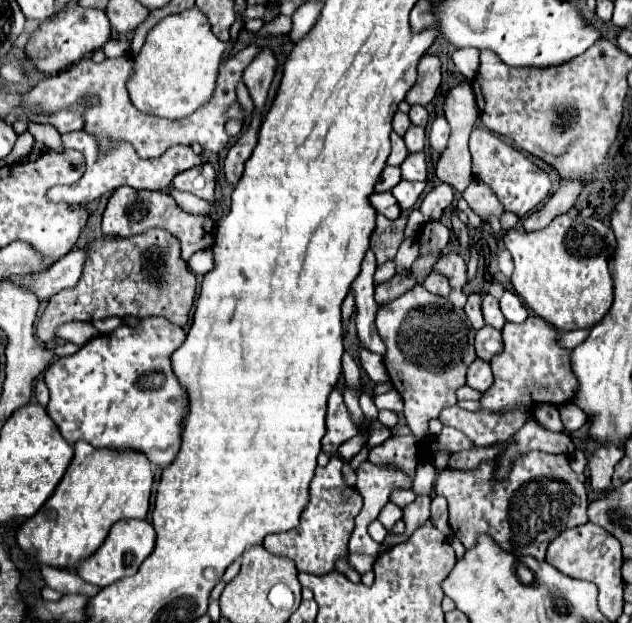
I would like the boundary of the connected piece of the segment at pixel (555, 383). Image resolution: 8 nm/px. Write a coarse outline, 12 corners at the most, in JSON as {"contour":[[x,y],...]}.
{"contour":[[536,314],[502,328],[494,390],[438,420],[476,446],[576,396],[570,350]]}

